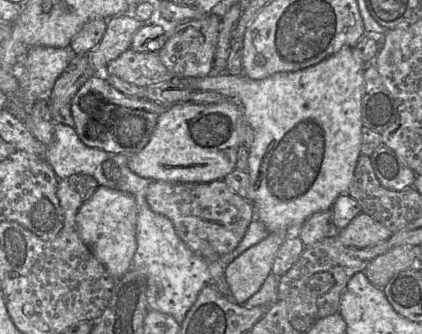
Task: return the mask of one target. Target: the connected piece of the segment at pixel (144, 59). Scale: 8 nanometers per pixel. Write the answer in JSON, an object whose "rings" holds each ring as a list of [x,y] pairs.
{"rings":[[[131,48],[109,62],[103,73],[144,88],[173,79],[157,52],[136,52]]]}

